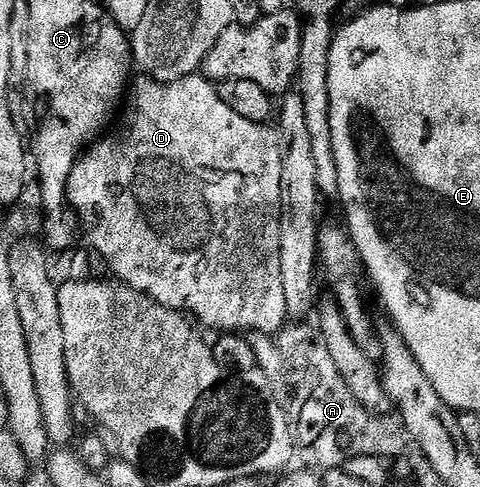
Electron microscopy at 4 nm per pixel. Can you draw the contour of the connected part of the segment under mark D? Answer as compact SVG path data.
M198 73L184 77L175 83L157 83L155 79L149 77L135 78L125 96L124 111L125 107L126 116L122 119L122 127L116 128L114 132L111 130L105 137L99 138L79 158L68 177L66 194L66 202L78 215L83 232L92 241L90 242L92 247L99 250L107 261L113 278L144 293L150 299L155 299L168 309L196 313L203 328L215 327L215 332L218 333L259 331L265 335L272 335L281 331L287 326L288 316L285 309L283 282L280 279L282 149L279 136L269 126L244 121L244 117L232 113L232 109L228 109L228 105L220 101L217 86L209 79L203 79Z

